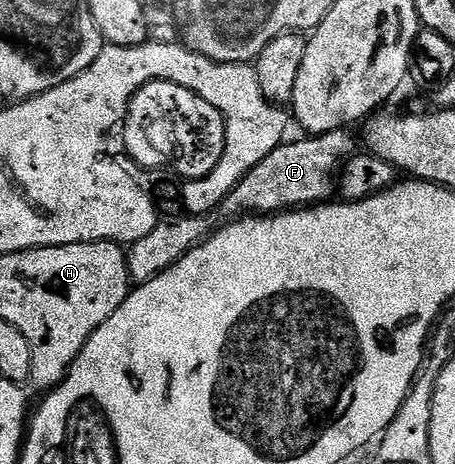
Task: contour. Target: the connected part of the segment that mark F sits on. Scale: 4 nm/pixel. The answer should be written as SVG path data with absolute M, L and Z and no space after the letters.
M349 131L323 132L311 135L306 140L298 140L295 144L283 142L278 145L264 162L260 162L245 176L239 184L232 189L220 205L220 212L226 218L241 218L247 214L277 214L287 210L313 206L331 199L336 192L336 175L339 166L355 151L354 140L349 136Z

